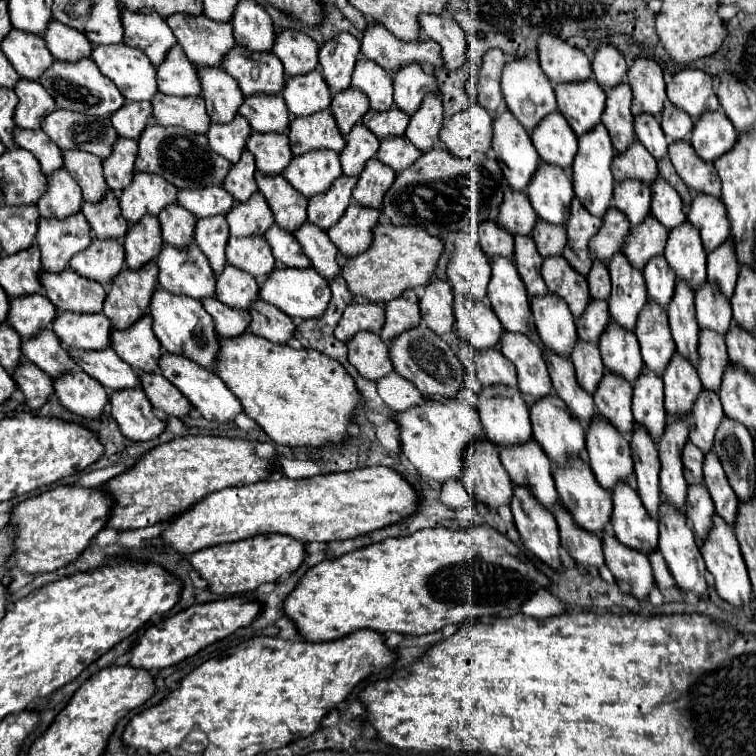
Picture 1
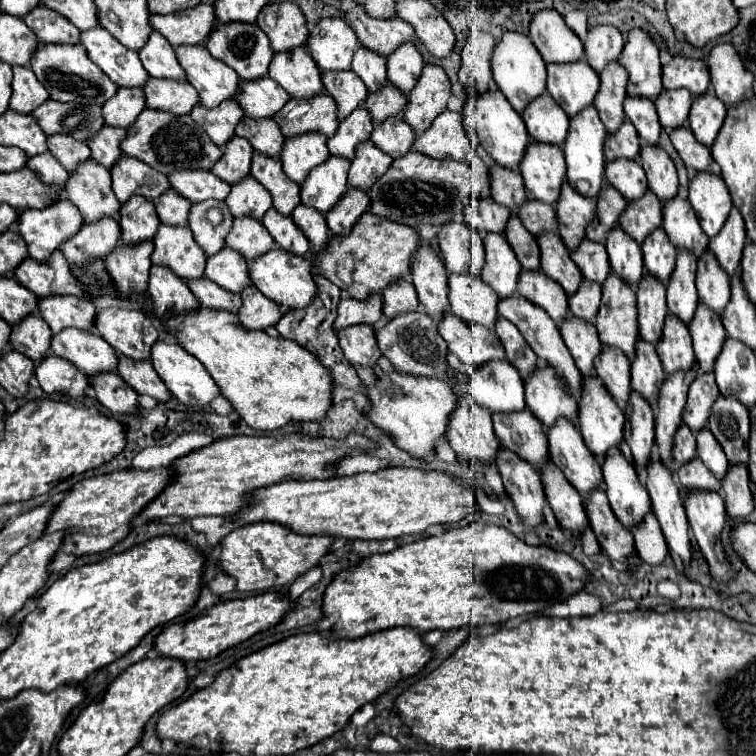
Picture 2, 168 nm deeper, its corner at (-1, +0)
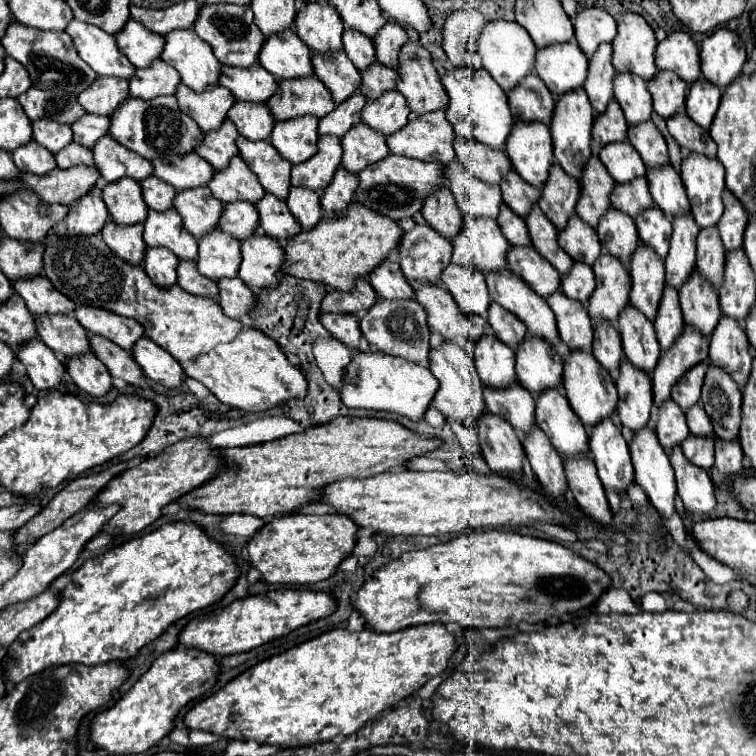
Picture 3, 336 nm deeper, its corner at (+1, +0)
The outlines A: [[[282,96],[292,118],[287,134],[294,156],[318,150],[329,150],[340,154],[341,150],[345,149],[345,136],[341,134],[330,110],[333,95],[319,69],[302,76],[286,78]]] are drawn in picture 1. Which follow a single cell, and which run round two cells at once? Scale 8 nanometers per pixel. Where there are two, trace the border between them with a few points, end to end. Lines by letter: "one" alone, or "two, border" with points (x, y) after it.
A: two, border (329, 110), (325, 109), (292, 119)

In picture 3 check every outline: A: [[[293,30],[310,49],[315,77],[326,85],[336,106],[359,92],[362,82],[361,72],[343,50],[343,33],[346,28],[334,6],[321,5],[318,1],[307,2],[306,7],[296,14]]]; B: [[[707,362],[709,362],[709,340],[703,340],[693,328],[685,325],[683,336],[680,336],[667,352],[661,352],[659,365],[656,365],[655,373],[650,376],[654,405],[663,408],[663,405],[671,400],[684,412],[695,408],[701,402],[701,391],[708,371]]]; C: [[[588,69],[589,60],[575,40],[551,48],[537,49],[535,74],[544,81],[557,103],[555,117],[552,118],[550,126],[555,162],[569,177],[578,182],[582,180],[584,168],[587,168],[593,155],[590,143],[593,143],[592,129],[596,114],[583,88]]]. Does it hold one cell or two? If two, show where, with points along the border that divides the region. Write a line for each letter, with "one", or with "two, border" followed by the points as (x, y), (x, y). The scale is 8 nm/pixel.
A: two, border (343, 50), (339, 50), (334, 54), (311, 54)
B: two, border (706, 362), (696, 364), (679, 380), (671, 389), (671, 399)
C: two, border (582, 88), (570, 91), (556, 99)

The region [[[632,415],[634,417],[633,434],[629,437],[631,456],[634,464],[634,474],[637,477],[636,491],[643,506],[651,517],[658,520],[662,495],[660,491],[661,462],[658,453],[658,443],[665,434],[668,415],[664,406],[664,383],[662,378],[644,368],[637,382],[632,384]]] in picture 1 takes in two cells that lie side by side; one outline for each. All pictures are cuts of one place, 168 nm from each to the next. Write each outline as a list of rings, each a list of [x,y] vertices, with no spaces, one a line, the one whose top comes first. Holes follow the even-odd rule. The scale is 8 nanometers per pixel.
[[[644,368],[637,382],[632,384],[632,415],[634,424],[643,427],[658,446],[669,418],[665,412],[662,378],[649,369]]]
[[[634,424],[633,434],[629,437],[634,474],[637,477],[636,491],[643,506],[651,517],[658,520],[662,495],[660,491],[660,469],[658,446],[640,425]]]

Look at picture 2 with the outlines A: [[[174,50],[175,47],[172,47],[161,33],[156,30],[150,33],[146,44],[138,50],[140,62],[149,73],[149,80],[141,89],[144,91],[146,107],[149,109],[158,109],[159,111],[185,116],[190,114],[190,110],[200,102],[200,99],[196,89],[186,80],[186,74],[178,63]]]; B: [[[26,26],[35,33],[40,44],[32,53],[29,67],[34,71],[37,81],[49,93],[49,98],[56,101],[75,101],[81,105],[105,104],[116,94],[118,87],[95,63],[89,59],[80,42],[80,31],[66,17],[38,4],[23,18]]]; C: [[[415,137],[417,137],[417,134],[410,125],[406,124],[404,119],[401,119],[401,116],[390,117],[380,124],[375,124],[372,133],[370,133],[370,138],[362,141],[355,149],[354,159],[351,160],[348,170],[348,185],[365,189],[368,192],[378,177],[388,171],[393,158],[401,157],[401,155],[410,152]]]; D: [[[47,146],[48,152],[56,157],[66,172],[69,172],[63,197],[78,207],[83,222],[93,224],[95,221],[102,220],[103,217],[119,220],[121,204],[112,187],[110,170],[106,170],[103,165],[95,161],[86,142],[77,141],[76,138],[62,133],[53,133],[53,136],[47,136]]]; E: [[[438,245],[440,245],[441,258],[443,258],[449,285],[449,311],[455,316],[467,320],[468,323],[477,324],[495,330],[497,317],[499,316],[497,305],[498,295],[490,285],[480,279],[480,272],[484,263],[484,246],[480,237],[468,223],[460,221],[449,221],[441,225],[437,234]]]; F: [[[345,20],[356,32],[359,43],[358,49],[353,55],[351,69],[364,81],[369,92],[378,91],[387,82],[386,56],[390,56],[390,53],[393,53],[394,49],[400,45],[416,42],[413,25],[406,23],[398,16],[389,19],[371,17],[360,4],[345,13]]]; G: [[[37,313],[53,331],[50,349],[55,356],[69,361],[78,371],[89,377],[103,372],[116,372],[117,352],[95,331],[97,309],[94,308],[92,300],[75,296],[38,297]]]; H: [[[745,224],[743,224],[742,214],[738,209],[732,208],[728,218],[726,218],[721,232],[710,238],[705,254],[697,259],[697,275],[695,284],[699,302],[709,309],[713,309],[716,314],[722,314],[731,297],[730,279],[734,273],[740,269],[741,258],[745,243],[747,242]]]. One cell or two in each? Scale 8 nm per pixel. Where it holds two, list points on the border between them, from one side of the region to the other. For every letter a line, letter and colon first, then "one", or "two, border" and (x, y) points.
A: two, border (149, 76), (167, 79), (185, 80)
B: two, border (40, 43), (59, 44), (78, 43)
C: two, border (370, 138), (373, 144), (392, 158)
D: two, border (90, 155), (80, 163), (69, 172)
E: two, border (447, 274), (450, 272), (460, 272), (479, 277)
F: two, border (359, 45), (370, 48), (385, 57)
G: two, border (94, 330), (84, 331), (80, 328), (66, 327), (53, 334)
H: two, border (707, 248), (717, 258), (719, 265), (730, 278)

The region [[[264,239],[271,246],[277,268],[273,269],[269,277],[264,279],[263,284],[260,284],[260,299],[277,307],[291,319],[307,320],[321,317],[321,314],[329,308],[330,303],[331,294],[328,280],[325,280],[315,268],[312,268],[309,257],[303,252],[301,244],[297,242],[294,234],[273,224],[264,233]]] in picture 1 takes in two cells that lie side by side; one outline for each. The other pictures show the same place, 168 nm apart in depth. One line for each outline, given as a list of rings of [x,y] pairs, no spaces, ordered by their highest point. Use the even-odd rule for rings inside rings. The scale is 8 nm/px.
[[[277,224],[267,229],[264,239],[271,246],[273,258],[279,268],[312,268],[311,261],[294,234],[278,228]]]
[[[279,268],[273,269],[272,273],[260,284],[260,299],[266,301],[291,319],[307,320],[309,318],[321,317],[329,308],[330,288],[328,280],[325,280],[315,268],[294,269]]]

